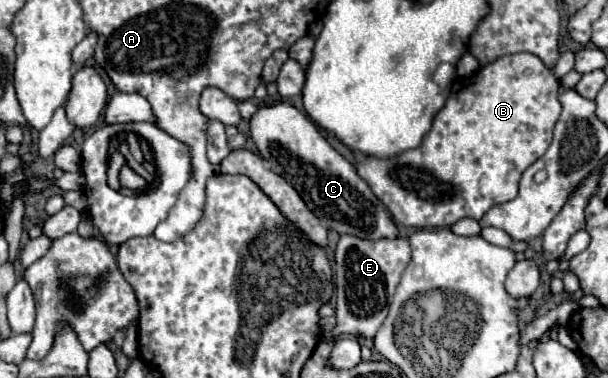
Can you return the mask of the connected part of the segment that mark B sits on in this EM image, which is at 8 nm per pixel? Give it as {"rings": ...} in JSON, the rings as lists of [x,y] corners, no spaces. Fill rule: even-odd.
{"rings":[[[531,53],[499,57],[481,67],[469,85],[447,97],[445,107],[435,115],[431,131],[417,149],[387,159],[365,157],[355,165],[357,175],[391,211],[393,219],[405,227],[443,229],[463,217],[479,221],[493,205],[515,199],[521,173],[551,145],[551,133],[561,113],[557,89],[559,85],[553,71],[547,69],[539,57]]]}

